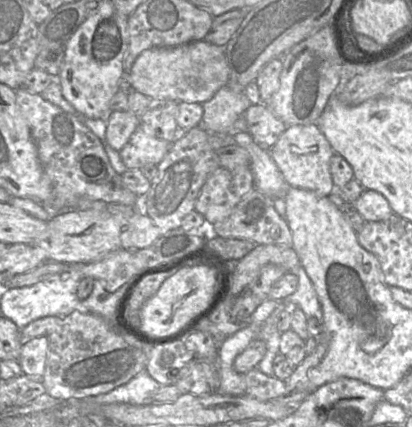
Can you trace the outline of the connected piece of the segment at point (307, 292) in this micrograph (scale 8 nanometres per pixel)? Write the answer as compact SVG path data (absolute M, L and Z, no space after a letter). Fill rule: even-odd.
M300 266L298 270L290 273L294 273L298 277L298 287L286 300L289 304L289 308L299 308L308 318L314 317L322 323L322 307L316 290L305 269Z

